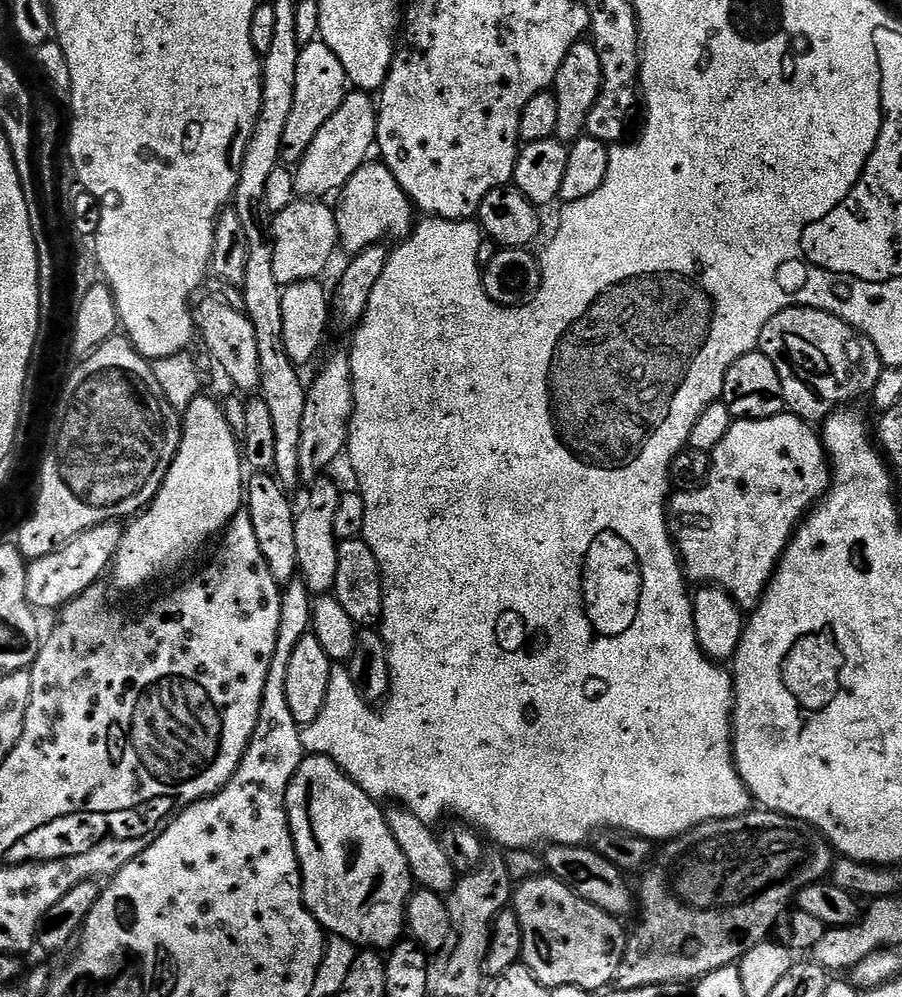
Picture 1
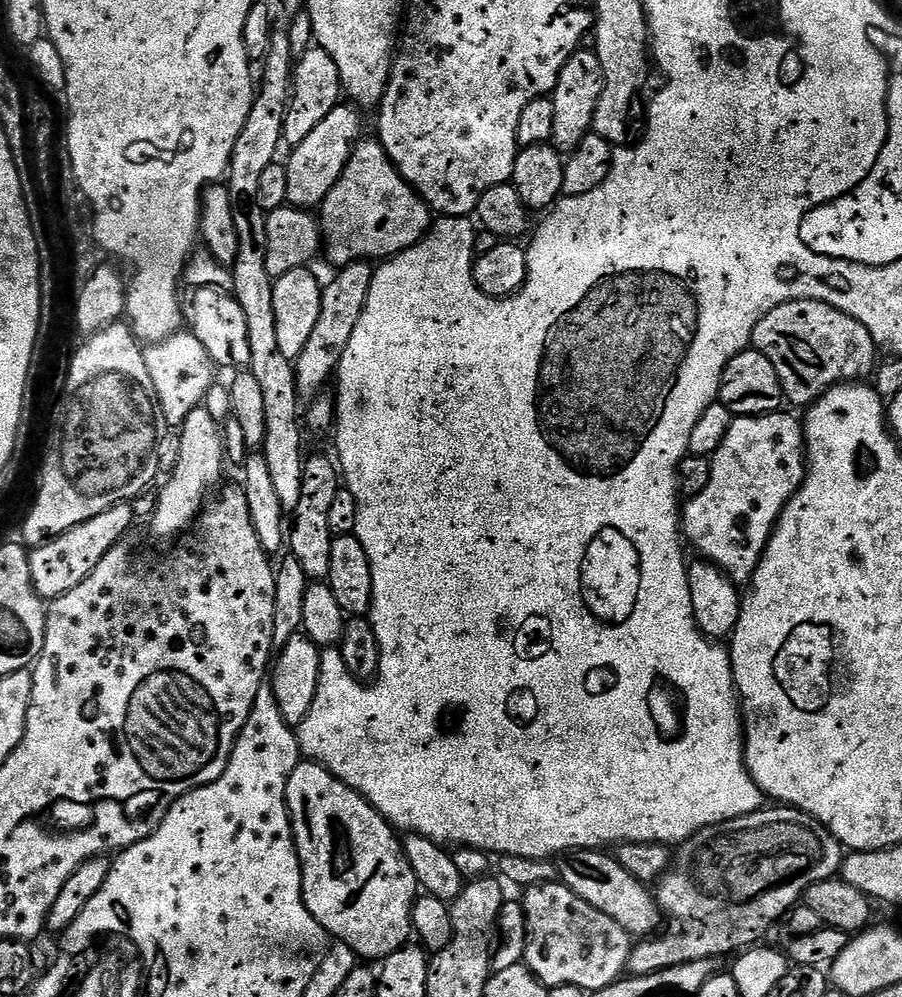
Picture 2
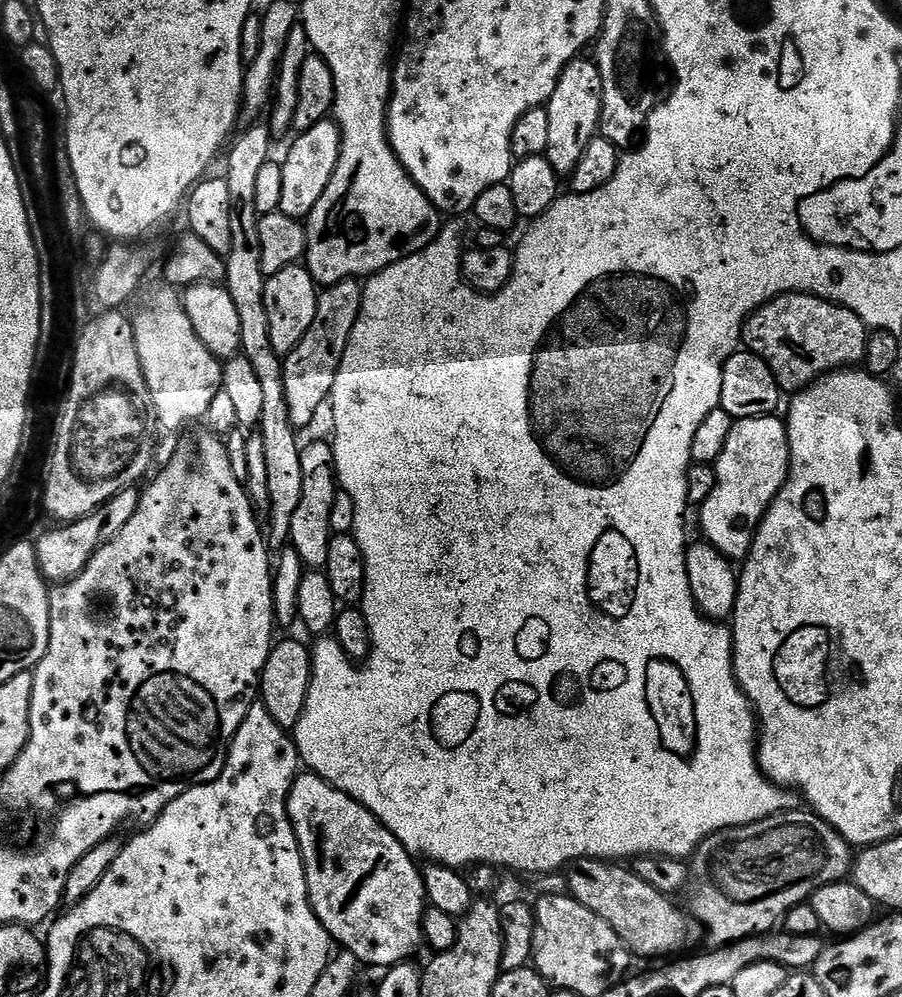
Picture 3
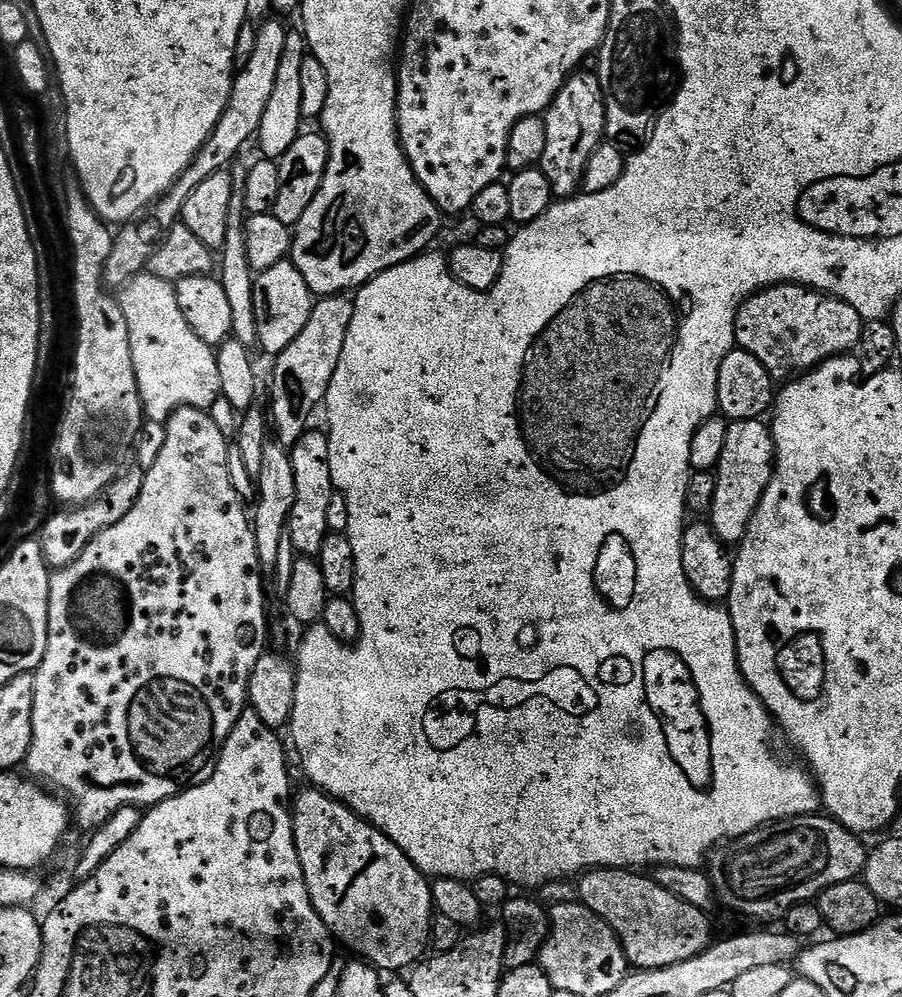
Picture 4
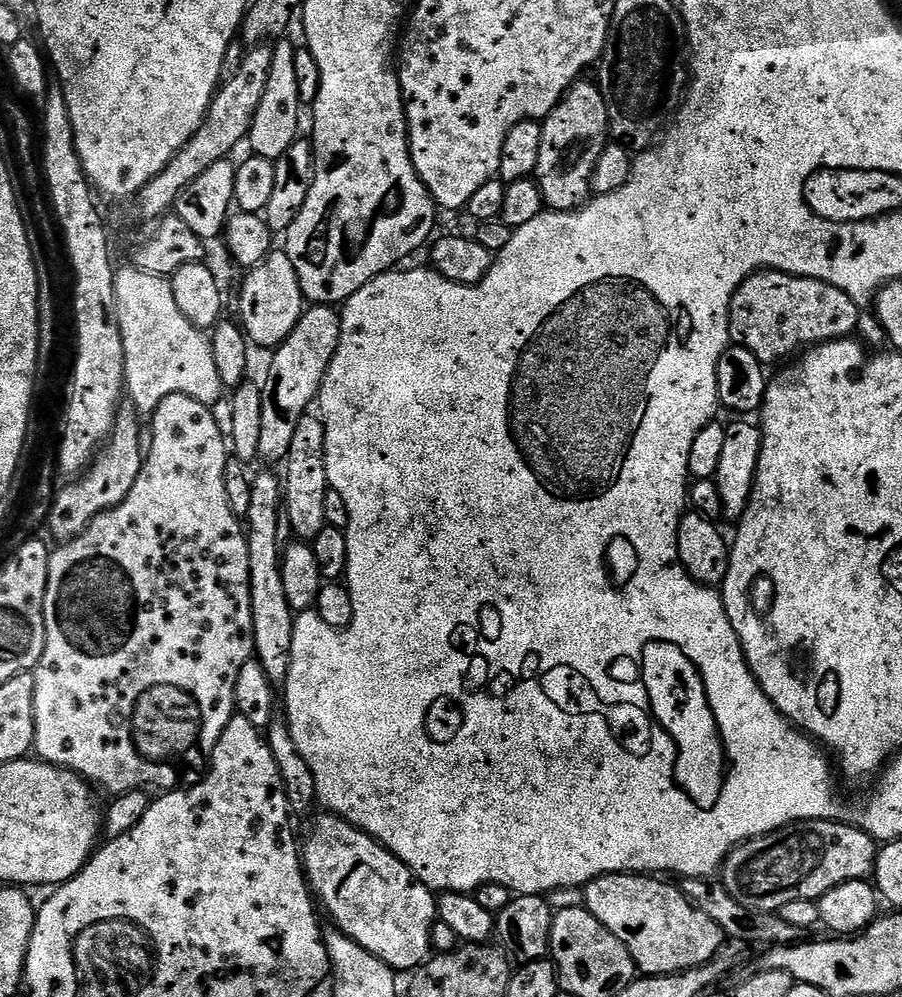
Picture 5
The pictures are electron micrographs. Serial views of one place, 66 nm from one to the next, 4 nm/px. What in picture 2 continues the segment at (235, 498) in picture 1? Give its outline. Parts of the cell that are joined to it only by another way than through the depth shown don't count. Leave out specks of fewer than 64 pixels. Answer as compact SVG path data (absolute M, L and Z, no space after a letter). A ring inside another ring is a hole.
M204 406L195 408L184 419L179 429L180 457L176 460L172 480L165 482L164 489L156 500L156 513L152 516L152 532L156 536L187 533L209 499L208 488L214 487L219 482L224 466L226 467L225 442L221 425L212 421L212 416L206 409Z

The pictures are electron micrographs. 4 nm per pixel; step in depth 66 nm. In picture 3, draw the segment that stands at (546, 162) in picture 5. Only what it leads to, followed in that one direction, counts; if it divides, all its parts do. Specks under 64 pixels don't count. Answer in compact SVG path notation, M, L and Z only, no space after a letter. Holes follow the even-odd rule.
M577 58L571 60L562 70L558 82L554 86L554 94L546 105L550 114L550 146L547 150L550 166L554 166L556 175L561 178L571 177L574 166L578 166L578 161L582 159L582 154L586 154L586 146L598 135L600 130L600 115L602 114L602 74L600 66L595 59Z

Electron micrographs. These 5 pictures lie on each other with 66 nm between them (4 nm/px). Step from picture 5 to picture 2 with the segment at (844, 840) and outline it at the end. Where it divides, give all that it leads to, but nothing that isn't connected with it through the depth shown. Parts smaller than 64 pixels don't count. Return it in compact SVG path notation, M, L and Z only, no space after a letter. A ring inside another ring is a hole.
M764 806L759 812L703 828L675 849L667 874L654 888L666 927L633 947L627 966L631 975L649 976L686 962L731 957L759 945L764 931L775 920L783 921L792 905L801 903L805 890L814 886L814 882L833 879L839 873L846 852L825 824L819 824L799 808L772 807L776 808Z

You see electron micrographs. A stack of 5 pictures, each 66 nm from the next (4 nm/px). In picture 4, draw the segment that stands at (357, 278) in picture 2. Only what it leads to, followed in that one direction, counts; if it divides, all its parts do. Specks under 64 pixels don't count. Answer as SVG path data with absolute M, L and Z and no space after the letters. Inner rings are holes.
M348 294L338 296L321 296L315 301L310 310L310 322L302 326L302 334L286 346L279 356L275 357L272 368L272 412L270 408L270 424L274 429L274 436L285 448L292 449L302 438L302 434L309 431L308 415L315 408L319 409L324 402L324 396L330 386L330 378L334 378L334 370L338 370L338 358L342 358L342 346L346 346L346 330L350 330L350 318L354 318L353 297Z

